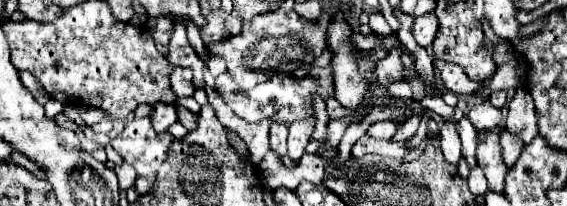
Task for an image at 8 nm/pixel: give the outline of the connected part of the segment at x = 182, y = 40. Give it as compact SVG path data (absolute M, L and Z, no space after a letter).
M174 25L174 33L172 33L172 41L170 41L170 49L168 49L166 57L176 67L190 67L194 71L194 81L198 85L202 85L204 63L196 55L196 51L190 47L190 43L186 39L186 27L184 25Z

